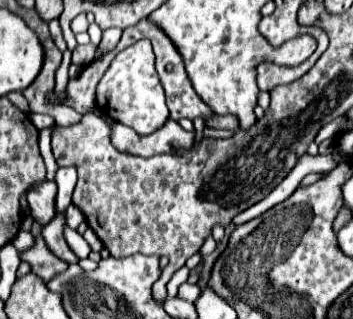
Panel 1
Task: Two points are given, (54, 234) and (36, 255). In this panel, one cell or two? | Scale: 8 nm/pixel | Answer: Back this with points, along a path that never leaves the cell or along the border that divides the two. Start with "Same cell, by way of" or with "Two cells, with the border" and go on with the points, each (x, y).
Two cells, with the border (40, 231), (50, 251), (57, 258), (69, 264)

